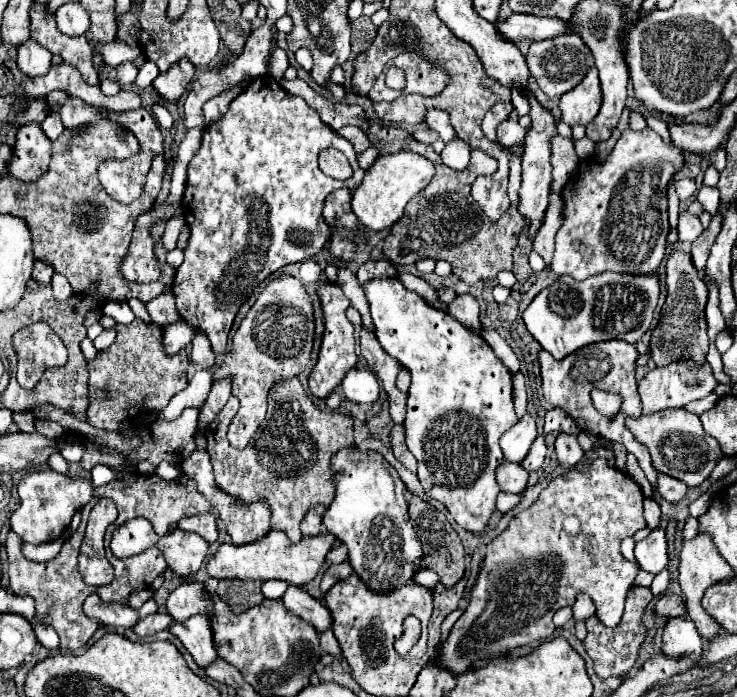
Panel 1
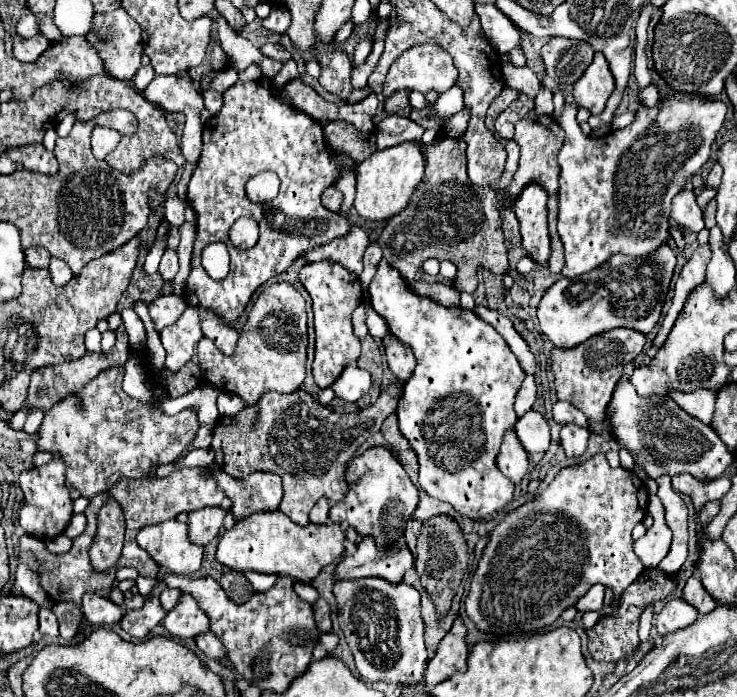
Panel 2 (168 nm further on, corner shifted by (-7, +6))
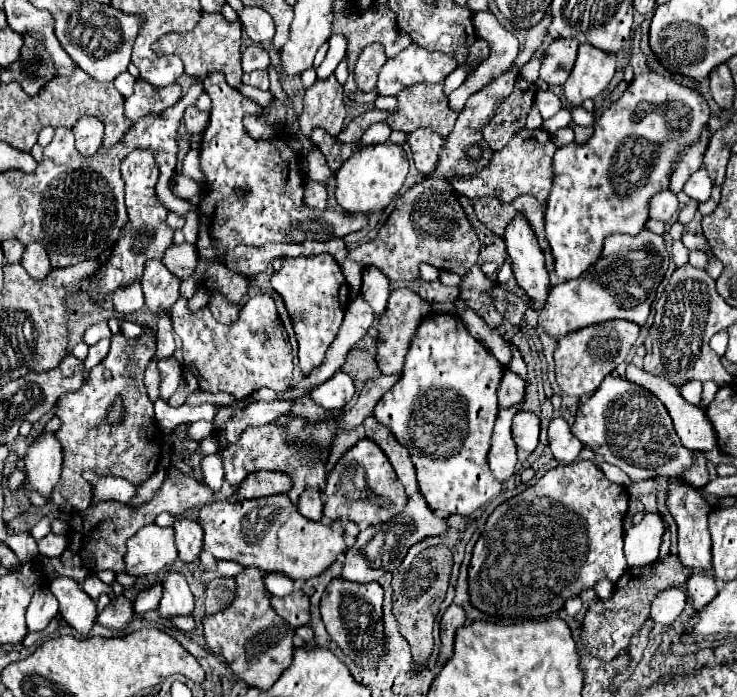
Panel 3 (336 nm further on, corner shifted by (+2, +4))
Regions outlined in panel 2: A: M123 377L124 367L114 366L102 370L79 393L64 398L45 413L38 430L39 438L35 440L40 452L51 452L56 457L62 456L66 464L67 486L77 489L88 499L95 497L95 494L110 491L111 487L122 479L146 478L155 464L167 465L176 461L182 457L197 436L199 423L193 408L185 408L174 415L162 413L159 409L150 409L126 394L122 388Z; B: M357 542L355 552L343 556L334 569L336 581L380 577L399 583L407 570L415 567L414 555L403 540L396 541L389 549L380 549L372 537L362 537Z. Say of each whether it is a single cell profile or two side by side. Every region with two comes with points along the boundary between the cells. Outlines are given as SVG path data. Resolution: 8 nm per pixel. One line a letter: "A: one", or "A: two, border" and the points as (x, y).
A: one
B: one

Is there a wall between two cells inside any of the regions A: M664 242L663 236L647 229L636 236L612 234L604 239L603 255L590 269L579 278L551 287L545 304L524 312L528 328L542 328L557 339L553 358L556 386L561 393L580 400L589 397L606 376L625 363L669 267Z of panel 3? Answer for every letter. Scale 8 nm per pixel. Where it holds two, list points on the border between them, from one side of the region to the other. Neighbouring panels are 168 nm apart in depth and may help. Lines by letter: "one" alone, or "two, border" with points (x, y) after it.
A: two, border (641, 328), (629, 319), (606, 319), (570, 331), (557, 339)

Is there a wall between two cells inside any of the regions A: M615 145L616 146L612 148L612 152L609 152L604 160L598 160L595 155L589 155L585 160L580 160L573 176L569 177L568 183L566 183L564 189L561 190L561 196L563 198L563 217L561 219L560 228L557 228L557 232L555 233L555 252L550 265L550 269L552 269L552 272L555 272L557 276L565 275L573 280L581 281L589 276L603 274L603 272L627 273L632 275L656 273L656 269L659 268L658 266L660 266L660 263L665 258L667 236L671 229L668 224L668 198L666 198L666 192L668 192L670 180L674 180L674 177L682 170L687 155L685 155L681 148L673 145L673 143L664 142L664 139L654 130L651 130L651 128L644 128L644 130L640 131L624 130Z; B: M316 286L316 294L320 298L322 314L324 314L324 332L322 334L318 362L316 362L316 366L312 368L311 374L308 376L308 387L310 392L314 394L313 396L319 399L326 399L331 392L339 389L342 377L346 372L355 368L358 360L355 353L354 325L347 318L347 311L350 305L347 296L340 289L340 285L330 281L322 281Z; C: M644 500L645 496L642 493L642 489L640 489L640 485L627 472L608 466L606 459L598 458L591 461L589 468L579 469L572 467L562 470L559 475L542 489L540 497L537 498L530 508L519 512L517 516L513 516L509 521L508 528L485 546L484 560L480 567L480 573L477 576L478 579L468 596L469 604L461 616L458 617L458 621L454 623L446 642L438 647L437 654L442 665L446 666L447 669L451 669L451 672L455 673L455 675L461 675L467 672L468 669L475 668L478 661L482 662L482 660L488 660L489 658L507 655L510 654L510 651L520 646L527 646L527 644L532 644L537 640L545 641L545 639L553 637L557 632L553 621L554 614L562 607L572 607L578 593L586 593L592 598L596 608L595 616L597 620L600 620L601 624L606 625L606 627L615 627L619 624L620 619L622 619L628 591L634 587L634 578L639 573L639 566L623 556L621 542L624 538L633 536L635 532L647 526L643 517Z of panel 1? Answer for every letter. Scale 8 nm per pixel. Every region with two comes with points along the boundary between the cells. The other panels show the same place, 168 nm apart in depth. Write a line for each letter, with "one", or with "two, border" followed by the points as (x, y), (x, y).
A: one
B: one
C: one

